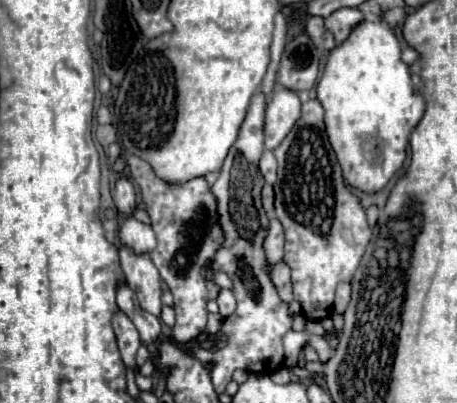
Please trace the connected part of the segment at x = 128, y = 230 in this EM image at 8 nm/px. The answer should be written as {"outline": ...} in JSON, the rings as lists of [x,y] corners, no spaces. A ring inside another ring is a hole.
{"outline":[[[127,217],[123,221],[121,231],[119,231],[119,237],[121,237],[121,243],[123,245],[135,249],[137,253],[143,253],[143,251],[149,253],[157,245],[157,239],[155,239],[155,233],[153,233],[151,225],[141,223],[135,217]]]}

